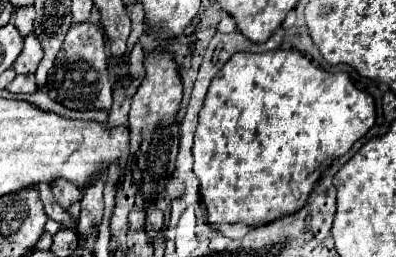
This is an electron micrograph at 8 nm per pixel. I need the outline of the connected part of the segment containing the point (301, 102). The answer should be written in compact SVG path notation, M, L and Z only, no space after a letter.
M275 49L275 51L267 51L267 53L235 53L211 81L205 103L199 111L199 125L197 125L195 143L193 143L193 159L195 159L193 173L197 175L197 179L201 183L199 193L201 193L203 205L207 207L207 223L211 223L211 225L221 225L221 223L261 225L261 223L271 223L273 219L281 219L285 215L297 213L305 205L305 201L307 201L313 185L321 177L323 169L329 167L333 159L347 153L351 149L351 145L355 141L359 141L373 125L375 125L373 97L369 93L363 93L362 90L357 89L346 72L329 73L325 69L319 69L305 55L301 55L295 49L289 49L289 51Z

